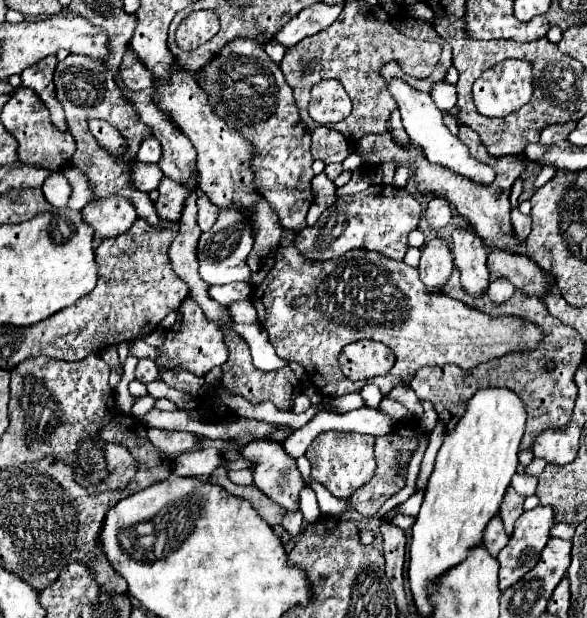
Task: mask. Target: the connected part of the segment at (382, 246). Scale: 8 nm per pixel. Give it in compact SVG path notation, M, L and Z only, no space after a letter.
M370 185L356 193L356 201L336 201L328 207L312 227L304 227L296 235L296 249L314 261L336 259L350 249L372 249L380 251L390 259L402 261L408 249L408 233L418 227L422 209L420 203L406 191L392 185Z

